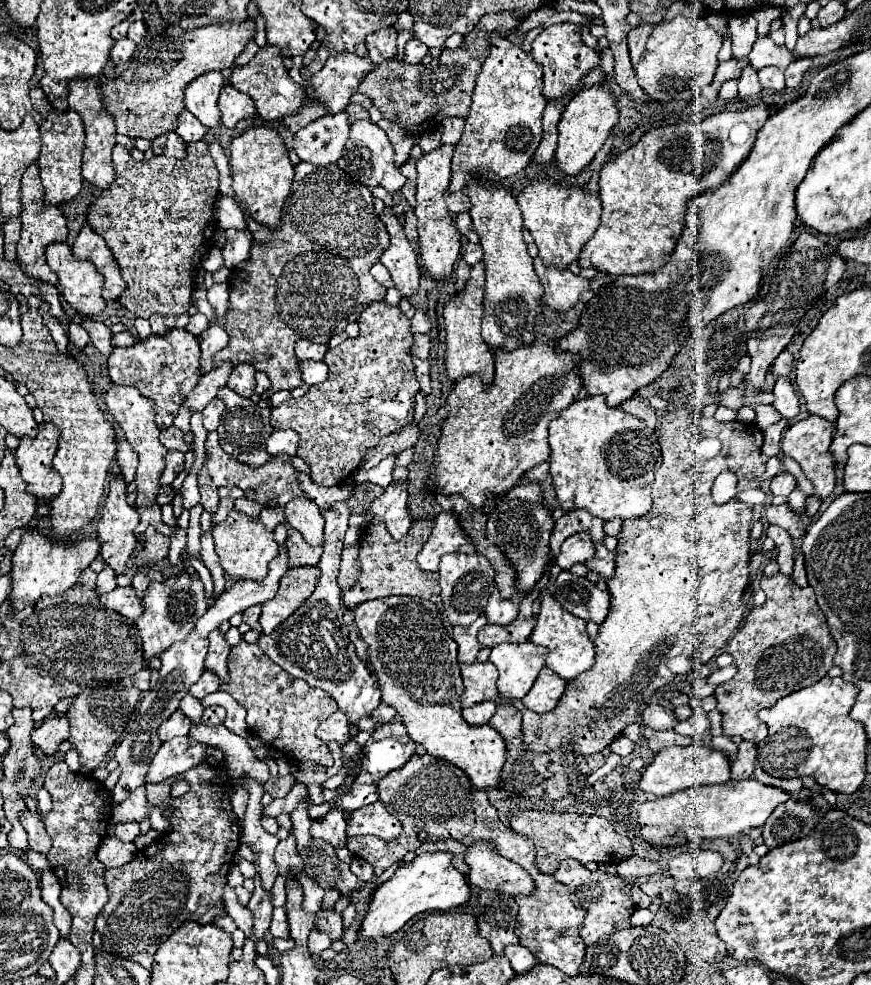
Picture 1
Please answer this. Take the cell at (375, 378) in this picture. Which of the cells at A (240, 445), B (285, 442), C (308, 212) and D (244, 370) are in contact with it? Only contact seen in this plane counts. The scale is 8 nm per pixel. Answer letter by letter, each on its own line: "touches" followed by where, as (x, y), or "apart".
A: touches (269, 419)
B: touches (293, 432)
C: touches (366, 307)
D: apart

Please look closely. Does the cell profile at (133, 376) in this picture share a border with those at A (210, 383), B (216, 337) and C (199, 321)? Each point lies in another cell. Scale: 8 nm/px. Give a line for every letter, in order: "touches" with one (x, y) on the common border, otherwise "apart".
A: touches (186, 397)
B: touches (200, 354)
C: touches (190, 332)

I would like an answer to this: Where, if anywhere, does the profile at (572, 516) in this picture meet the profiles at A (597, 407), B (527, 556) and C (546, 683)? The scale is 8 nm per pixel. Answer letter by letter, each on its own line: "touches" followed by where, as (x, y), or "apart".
A: touches (586, 511)
B: touches (549, 537)
C: apart

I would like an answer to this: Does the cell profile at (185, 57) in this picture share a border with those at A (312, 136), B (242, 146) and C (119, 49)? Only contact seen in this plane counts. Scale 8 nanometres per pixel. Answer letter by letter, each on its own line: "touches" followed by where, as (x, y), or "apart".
A: apart
B: apart
C: touches (133, 54)

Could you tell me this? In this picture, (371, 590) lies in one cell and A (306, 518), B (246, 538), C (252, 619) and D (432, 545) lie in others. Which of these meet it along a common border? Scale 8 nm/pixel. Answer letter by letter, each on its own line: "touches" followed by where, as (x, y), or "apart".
A: apart
B: apart
C: apart
D: touches (422, 547)

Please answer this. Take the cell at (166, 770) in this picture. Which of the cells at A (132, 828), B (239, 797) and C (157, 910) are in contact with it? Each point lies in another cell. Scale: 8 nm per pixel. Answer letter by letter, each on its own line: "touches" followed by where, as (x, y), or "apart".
A: apart
B: apart
C: touches (176, 776)

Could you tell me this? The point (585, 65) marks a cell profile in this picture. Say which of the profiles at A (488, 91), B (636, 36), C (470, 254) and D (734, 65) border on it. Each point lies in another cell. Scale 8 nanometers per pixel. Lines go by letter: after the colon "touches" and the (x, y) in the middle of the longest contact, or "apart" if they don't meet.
A: touches (542, 75)
B: apart
C: apart
D: apart

